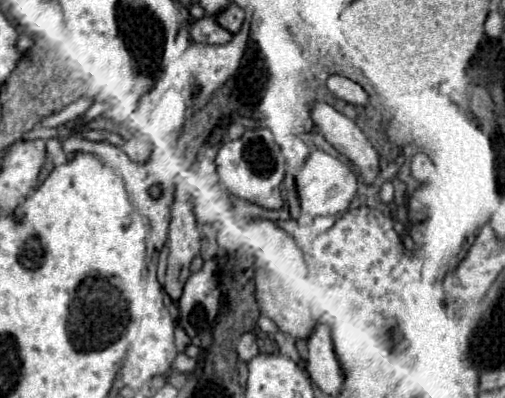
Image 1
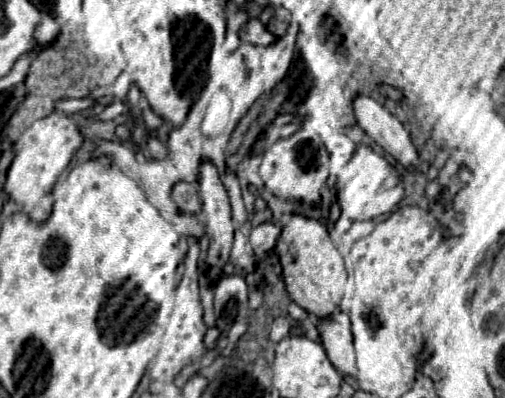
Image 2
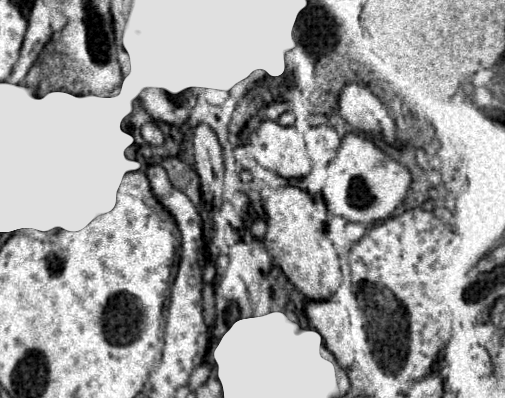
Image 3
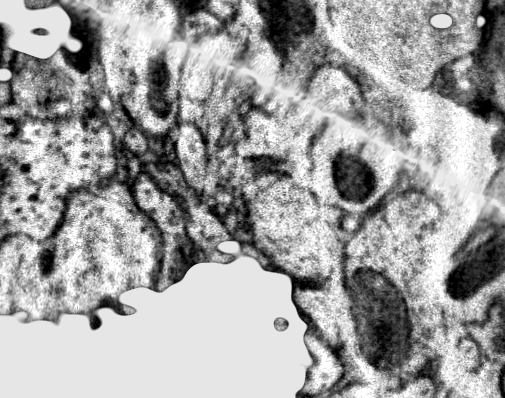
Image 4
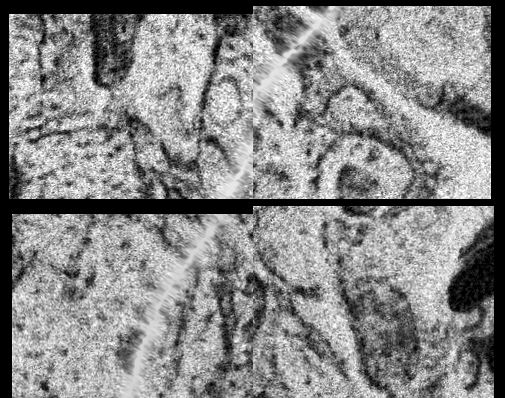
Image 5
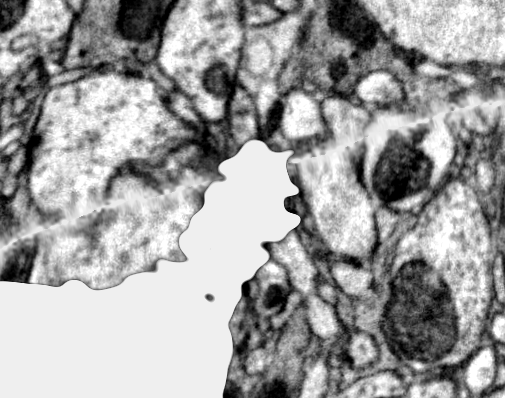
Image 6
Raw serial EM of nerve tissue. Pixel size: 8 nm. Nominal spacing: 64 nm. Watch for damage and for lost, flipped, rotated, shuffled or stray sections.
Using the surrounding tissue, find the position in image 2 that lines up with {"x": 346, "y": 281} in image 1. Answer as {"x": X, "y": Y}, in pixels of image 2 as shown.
{"x": 382, "y": 284}

